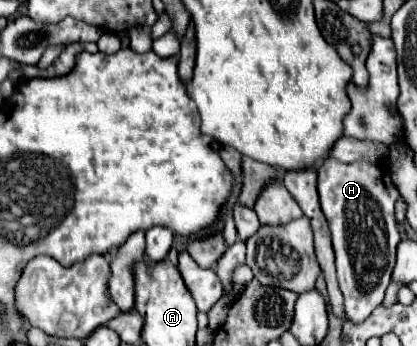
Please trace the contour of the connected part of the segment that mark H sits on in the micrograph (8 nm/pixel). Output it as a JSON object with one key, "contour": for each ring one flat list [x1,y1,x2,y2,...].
{"contour":[[326,161,318,171,318,195,332,233,332,245,336,253,336,273,338,273,340,291,344,295,344,313,352,323,362,323,384,301,384,291,390,283,396,245,400,241,400,231,398,231,400,227,394,219,394,203,400,197,400,193,394,187,390,173,384,165,366,163,366,161,358,161,352,165,340,161]]}

